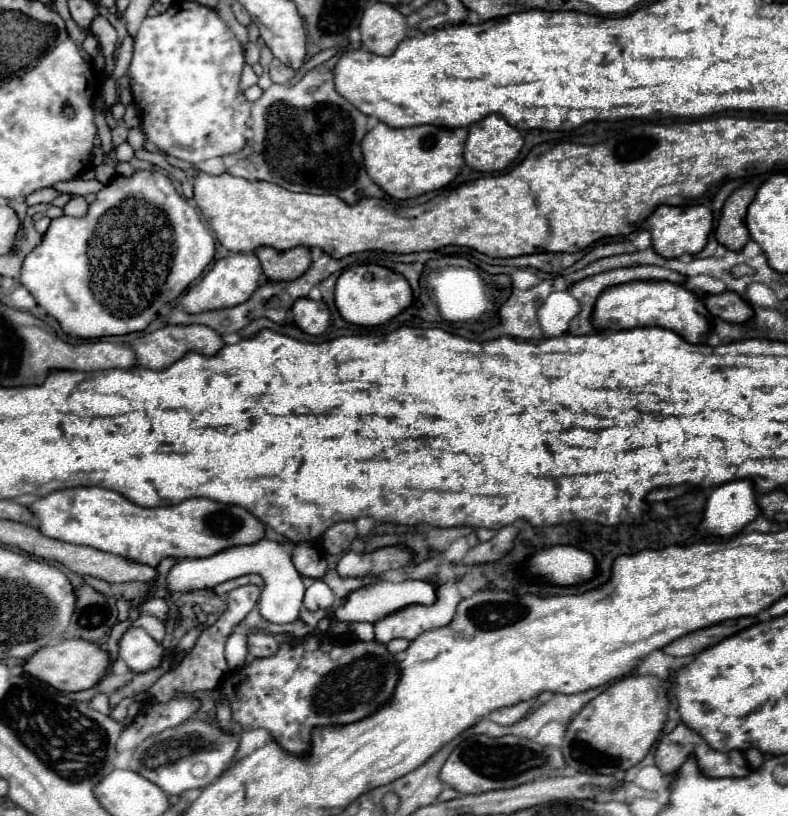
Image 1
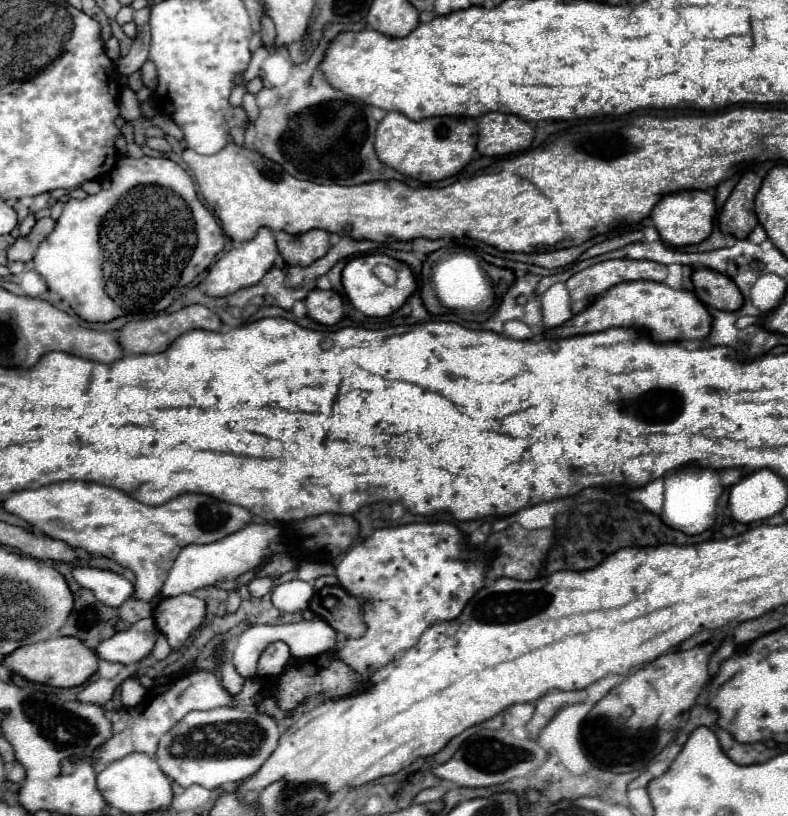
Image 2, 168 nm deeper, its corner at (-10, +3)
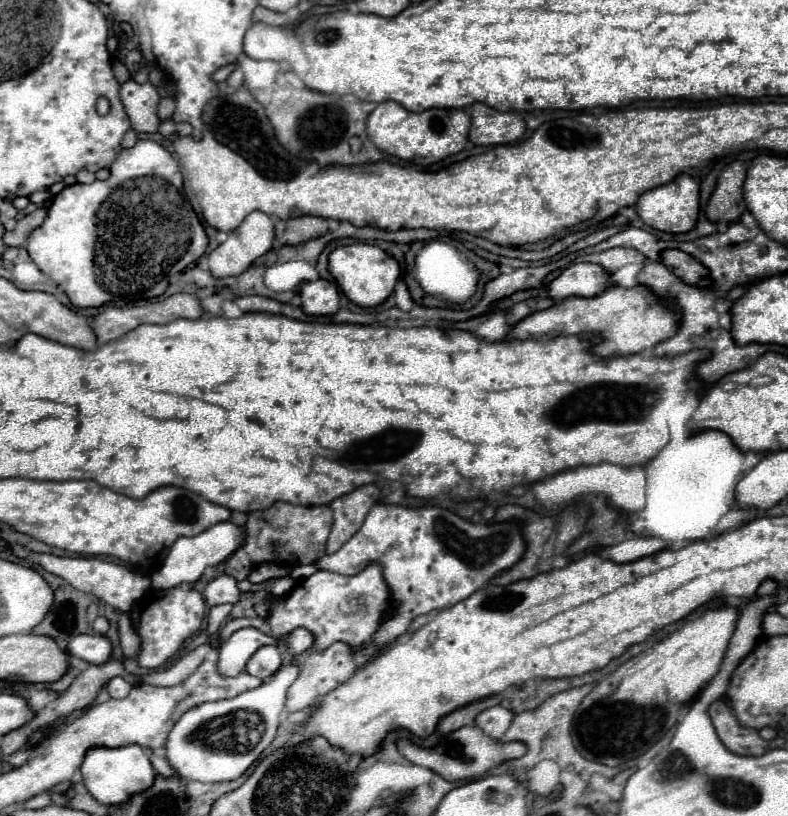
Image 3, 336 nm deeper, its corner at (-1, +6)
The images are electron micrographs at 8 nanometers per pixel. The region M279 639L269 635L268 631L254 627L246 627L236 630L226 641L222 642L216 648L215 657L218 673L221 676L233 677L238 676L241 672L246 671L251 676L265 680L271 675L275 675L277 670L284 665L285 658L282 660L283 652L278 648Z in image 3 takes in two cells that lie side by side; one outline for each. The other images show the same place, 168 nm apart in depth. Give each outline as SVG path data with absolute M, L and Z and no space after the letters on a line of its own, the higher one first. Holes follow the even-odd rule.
M246 627L236 630L216 648L218 673L225 677L238 676L245 671L249 658L256 650L264 645L278 645L278 641L263 629Z
M264 645L254 652L245 667L245 671L251 676L265 680L271 675L275 675L277 670L284 665L285 658L282 660L283 652L277 645Z

